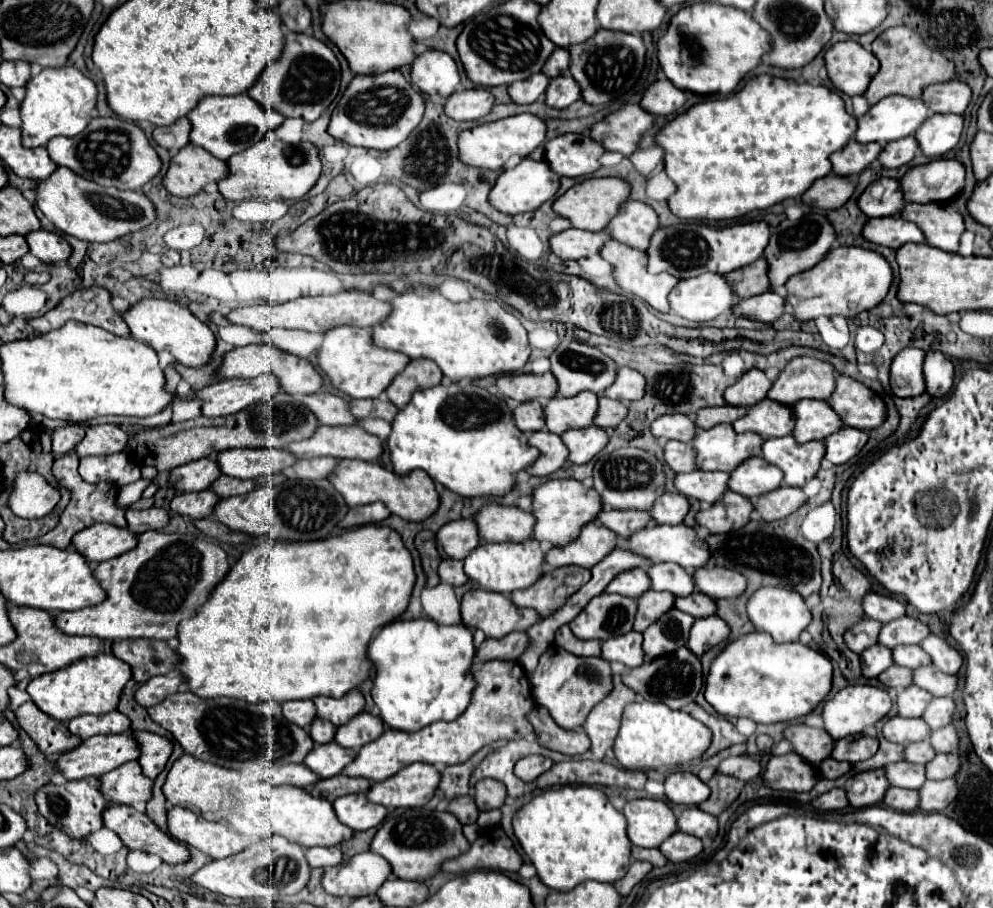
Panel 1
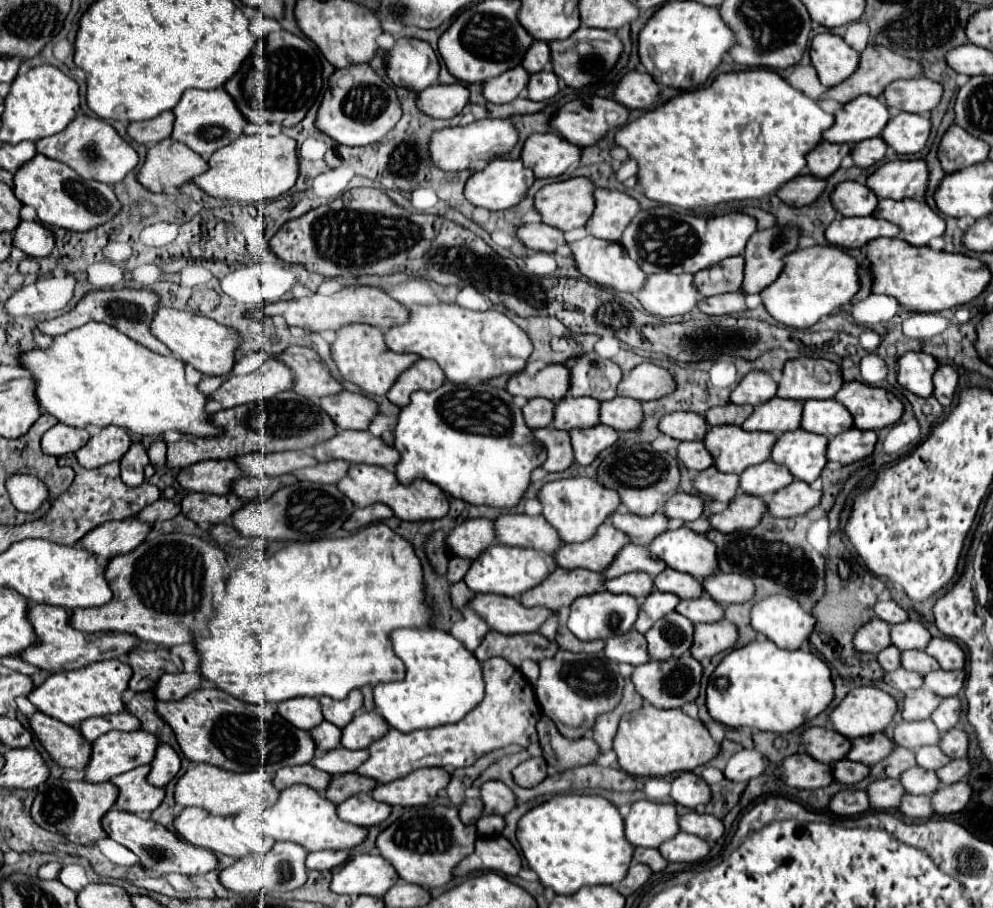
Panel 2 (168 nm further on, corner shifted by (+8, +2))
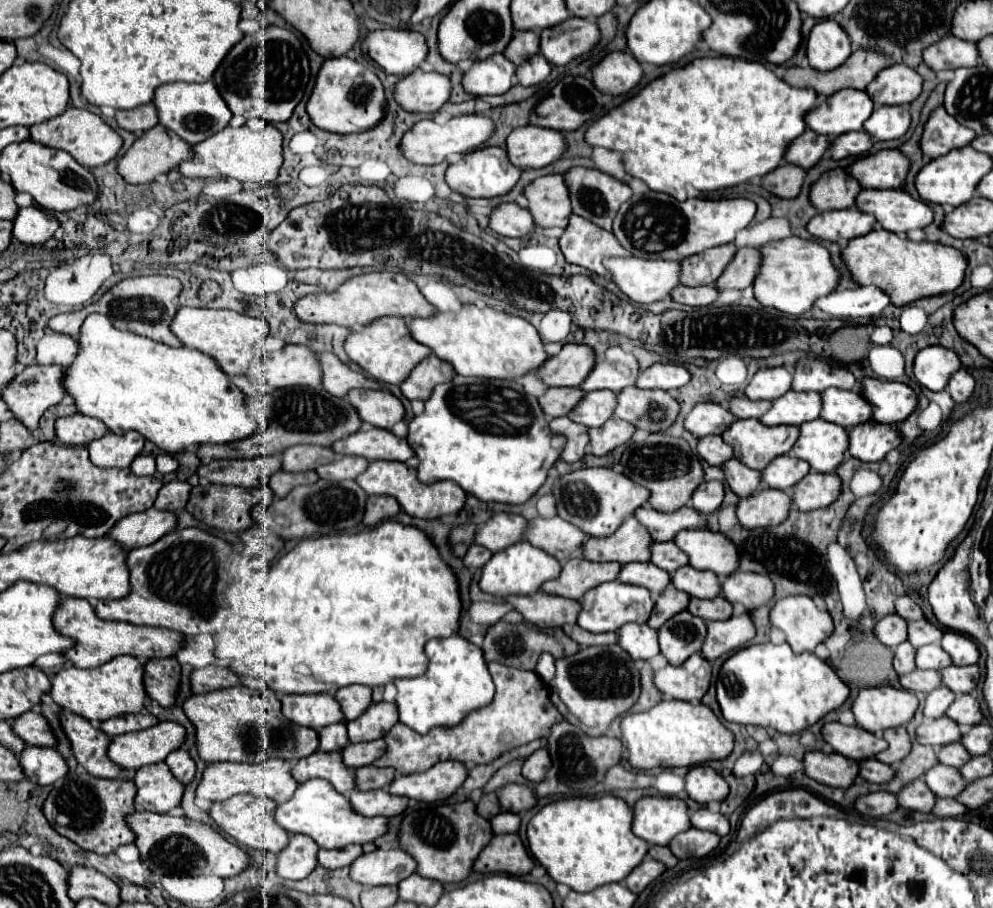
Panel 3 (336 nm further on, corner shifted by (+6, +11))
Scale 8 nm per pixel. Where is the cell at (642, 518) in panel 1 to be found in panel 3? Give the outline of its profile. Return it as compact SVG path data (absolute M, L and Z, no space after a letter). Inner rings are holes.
M645 506L635 510L635 518L651 532L651 538L655 542L669 542L687 528L707 528L705 516L687 506L679 508L679 512L659 512Z

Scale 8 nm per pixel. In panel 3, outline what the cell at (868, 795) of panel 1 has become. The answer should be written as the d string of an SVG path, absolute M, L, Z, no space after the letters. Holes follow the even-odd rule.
M915 780L911 784L907 784L899 796L899 806L907 808L907 810L917 810L923 814L929 814L931 808L935 806L935 794L929 790L929 786L923 780Z

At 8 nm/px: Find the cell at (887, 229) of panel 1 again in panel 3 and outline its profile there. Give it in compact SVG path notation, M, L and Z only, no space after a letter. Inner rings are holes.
M855 208L821 212L807 222L807 232L811 236L839 244L845 244L857 236L865 236L873 228L875 228L875 218Z

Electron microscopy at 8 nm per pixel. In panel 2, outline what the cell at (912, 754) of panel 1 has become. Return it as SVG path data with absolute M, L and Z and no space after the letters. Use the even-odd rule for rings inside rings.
M925 745L925 747L919 747L915 751L915 761L919 767L935 771L935 769L939 769L939 765L945 765L945 761L949 761L949 759L945 757L945 753L941 753L939 747Z

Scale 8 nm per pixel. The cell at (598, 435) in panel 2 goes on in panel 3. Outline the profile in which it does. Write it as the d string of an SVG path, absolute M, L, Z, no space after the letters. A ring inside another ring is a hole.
M611 418L611 420L607 420L605 426L589 430L589 438L591 438L589 450L595 456L607 456L617 446L629 442L633 432L635 432L633 424L627 424L627 422L619 420L619 418Z

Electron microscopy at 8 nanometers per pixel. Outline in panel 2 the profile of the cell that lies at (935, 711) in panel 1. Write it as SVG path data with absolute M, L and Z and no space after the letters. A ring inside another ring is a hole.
M945 697L939 703L939 707L931 713L931 721L937 725L941 733L945 733L945 729L951 729L953 725L959 723L959 711L961 711L959 697Z

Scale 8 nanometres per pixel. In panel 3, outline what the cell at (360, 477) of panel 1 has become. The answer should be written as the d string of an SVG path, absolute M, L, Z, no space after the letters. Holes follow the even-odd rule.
M377 460L373 462L359 478L357 484L371 496L371 494L385 494L385 496L393 496L397 498L397 502L401 504L403 512L407 512L409 516L417 516L417 518L441 518L445 514L457 514L463 506L465 506L465 498L467 492L449 480L441 480L435 484L423 484L417 480L417 470L403 464L403 462L383 462Z

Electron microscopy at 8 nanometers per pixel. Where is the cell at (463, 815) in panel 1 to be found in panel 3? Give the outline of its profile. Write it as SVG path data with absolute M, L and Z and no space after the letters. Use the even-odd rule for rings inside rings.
M491 792L491 794L483 794L483 798L481 798L481 802L477 804L477 808L479 808L479 814L481 814L483 818L491 820L493 816L497 816L497 814L501 812L499 796L497 796L495 792Z

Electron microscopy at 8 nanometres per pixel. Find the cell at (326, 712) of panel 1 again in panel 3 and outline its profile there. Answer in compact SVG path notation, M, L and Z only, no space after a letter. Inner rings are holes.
M345 686L345 688L337 690L335 698L339 700L339 704L345 712L345 718L355 720L371 704L371 688L369 686Z

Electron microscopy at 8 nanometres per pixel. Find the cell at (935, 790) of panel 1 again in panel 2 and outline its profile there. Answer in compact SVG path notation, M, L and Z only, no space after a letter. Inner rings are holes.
M957 781L953 785L939 785L939 789L929 797L935 815L949 815L961 811L969 803L971 787L965 781Z

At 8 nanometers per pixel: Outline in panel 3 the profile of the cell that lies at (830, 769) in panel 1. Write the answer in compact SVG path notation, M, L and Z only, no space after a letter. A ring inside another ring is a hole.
M871 758L871 760L859 762L859 776L863 776L869 782L885 784L885 782L889 782L895 776L895 768Z

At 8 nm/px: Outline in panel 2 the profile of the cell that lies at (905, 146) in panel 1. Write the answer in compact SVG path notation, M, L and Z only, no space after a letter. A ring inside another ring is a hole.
M873 137L869 141L861 141L861 145L855 145L851 157L855 159L857 167L871 167L887 155L887 149L889 145L883 141L883 137Z

